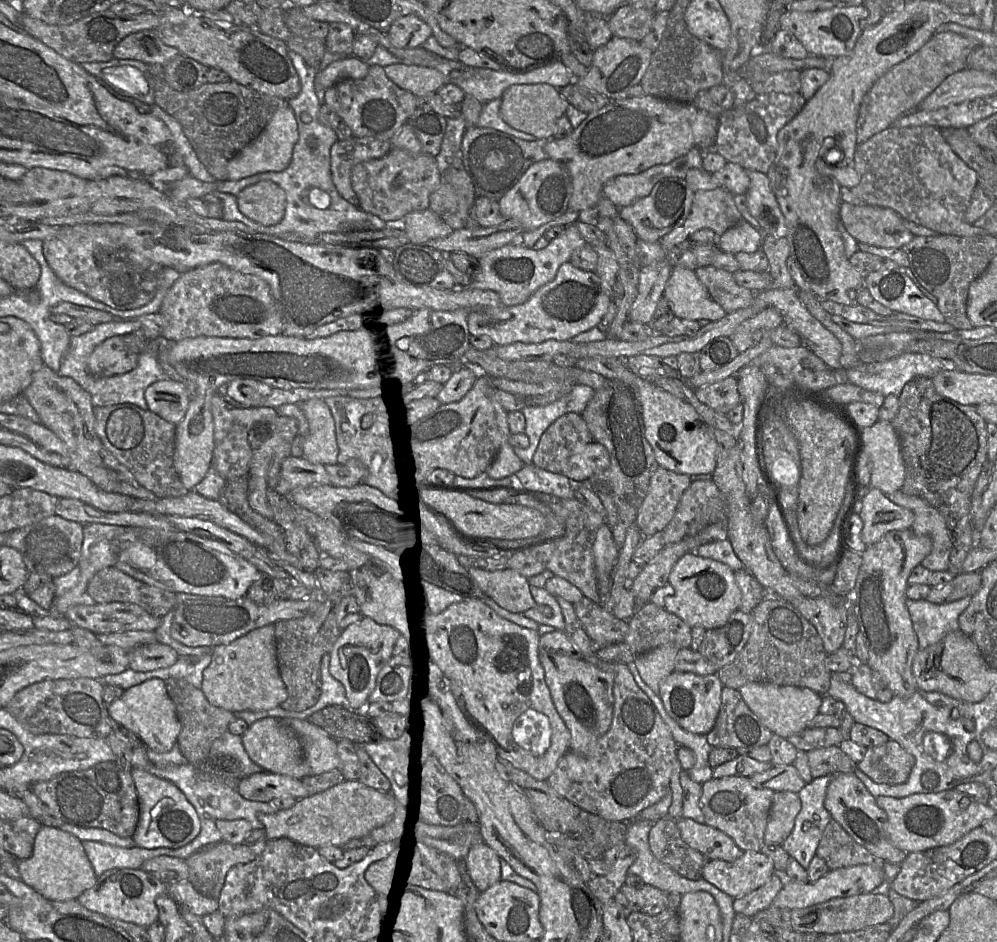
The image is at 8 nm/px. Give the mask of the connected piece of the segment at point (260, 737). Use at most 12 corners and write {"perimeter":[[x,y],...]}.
{"perimeter":[[265,717],[242,735],[250,759],[267,772],[310,776],[300,739]]}

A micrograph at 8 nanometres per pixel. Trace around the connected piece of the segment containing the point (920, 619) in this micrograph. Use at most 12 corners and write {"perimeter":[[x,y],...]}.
{"perimeter":[[971,596],[906,599],[919,649],[959,631]]}

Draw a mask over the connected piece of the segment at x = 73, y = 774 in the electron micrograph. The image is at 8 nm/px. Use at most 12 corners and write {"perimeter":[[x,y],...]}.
{"perimeter":[[115,761],[30,789],[64,823],[133,837],[131,771]]}

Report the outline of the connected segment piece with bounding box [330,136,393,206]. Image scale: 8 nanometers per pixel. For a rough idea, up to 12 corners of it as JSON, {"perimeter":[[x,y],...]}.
{"perimeter":[[375,137],[336,141],[330,149],[332,181],[359,206],[352,168],[385,156],[391,141]]}

